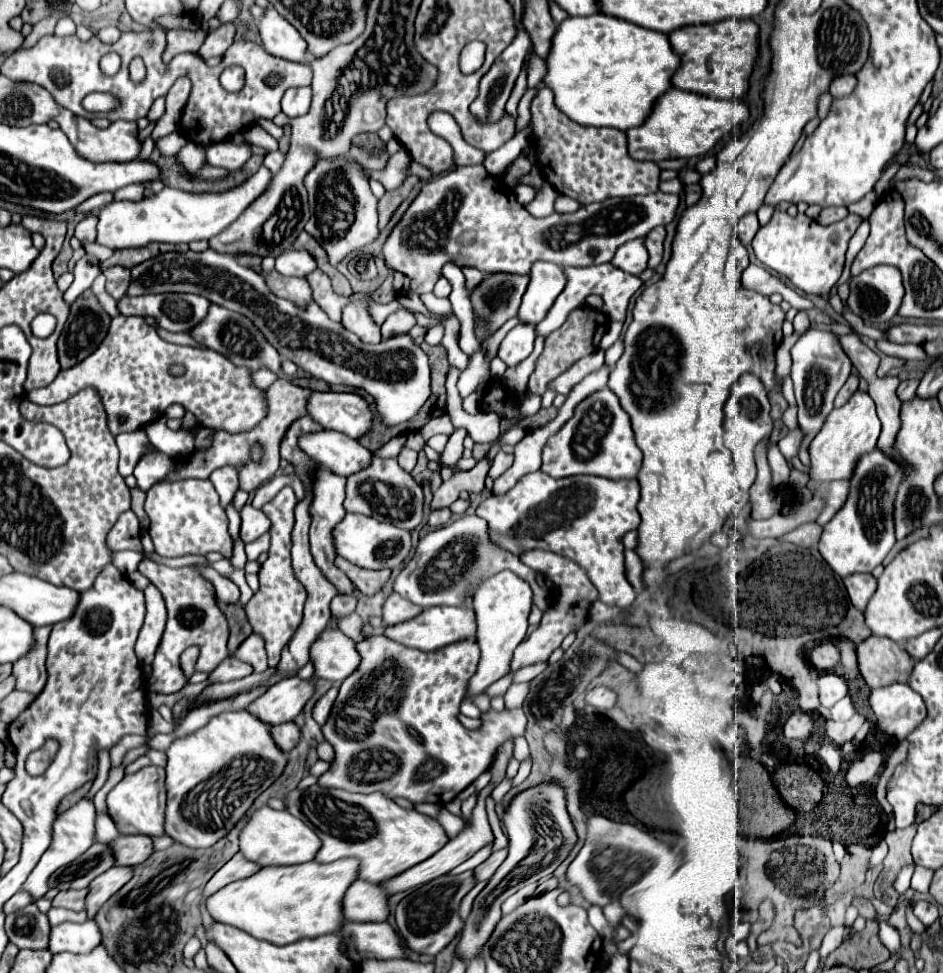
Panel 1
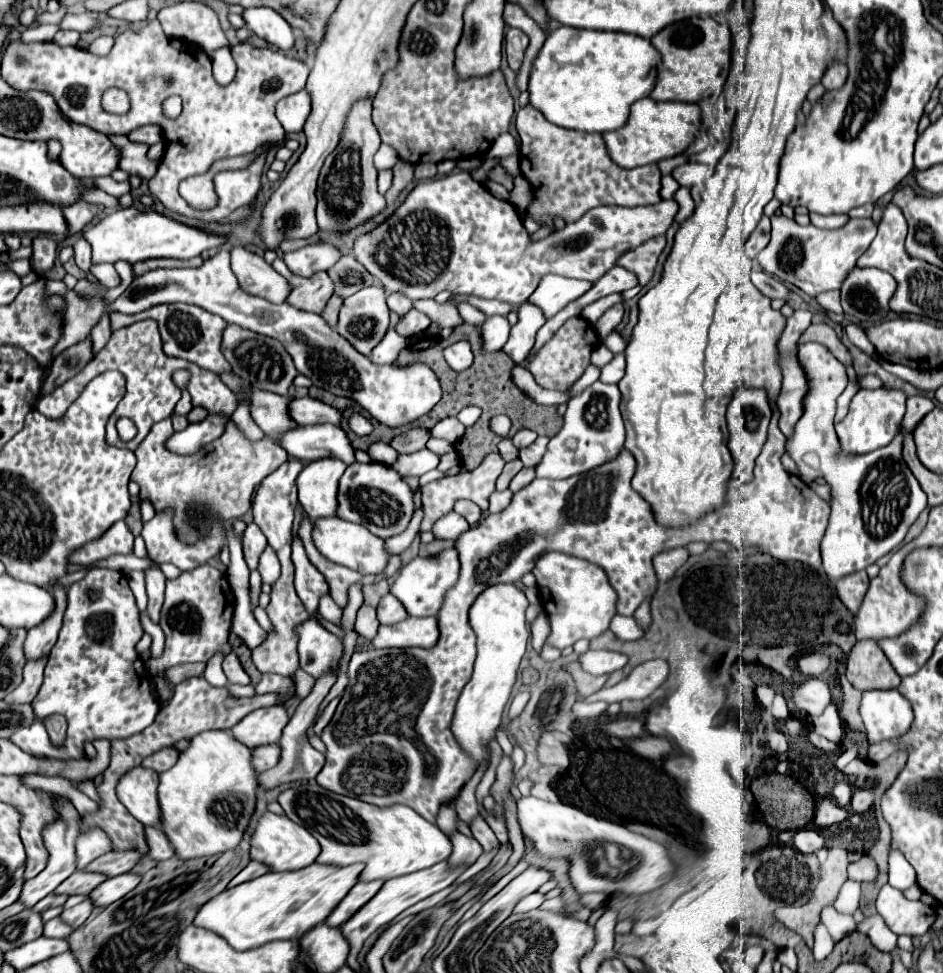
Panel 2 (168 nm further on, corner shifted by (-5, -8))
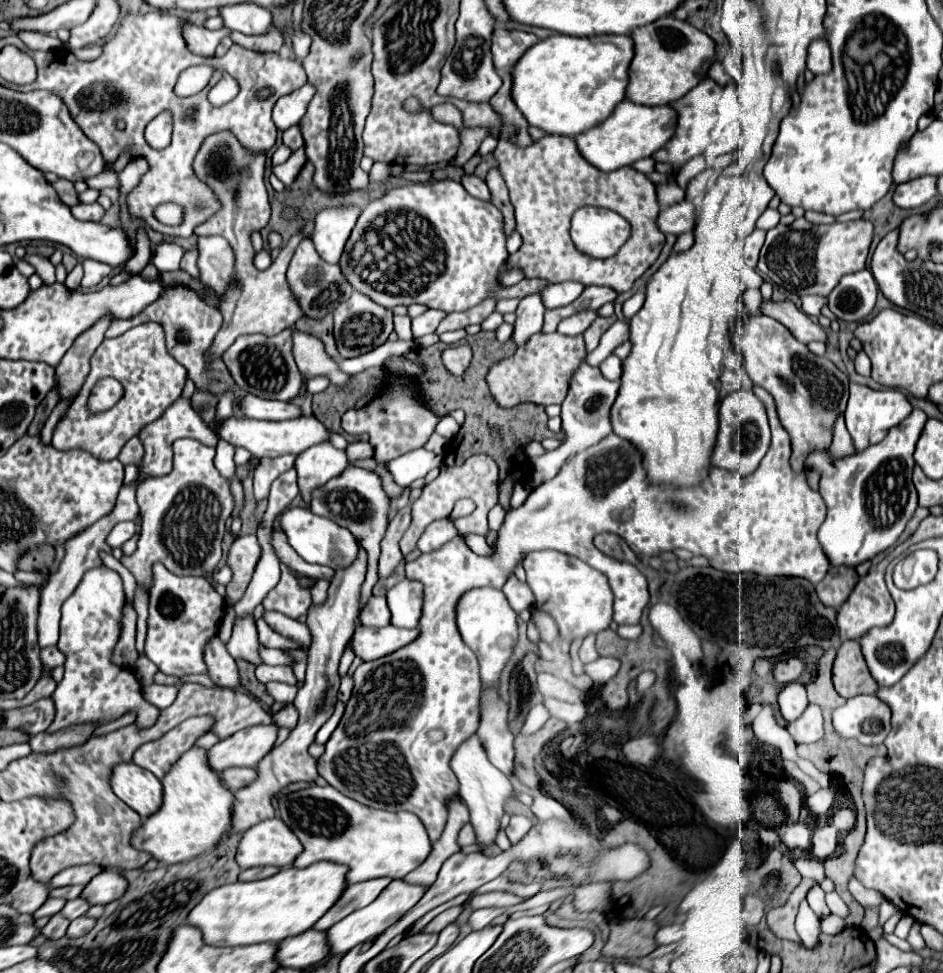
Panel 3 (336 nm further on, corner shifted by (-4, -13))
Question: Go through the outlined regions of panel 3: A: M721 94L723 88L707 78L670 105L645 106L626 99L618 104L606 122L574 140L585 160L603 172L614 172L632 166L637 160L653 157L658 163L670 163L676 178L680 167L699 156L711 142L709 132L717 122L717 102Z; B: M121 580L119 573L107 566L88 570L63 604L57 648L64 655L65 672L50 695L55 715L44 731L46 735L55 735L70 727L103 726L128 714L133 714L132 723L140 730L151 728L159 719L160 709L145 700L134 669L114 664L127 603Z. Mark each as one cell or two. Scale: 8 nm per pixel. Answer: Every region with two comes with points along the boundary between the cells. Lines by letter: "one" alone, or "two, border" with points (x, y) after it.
A: two, border (669, 105), (677, 115), (674, 132), (653, 156)
B: one

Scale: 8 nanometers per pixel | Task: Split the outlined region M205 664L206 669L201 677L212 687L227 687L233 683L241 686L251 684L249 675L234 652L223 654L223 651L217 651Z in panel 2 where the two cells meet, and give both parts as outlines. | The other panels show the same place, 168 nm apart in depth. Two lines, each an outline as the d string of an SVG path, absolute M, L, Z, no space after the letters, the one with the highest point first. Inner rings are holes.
M217 651L217 653L205 663L206 669L204 669L201 677L204 677L212 687L220 688L229 685L228 678L221 667L224 656L223 651Z
M230 652L225 654L221 667L228 678L229 684L236 683L241 686L251 684L250 677L246 674L244 668L242 668L236 653Z

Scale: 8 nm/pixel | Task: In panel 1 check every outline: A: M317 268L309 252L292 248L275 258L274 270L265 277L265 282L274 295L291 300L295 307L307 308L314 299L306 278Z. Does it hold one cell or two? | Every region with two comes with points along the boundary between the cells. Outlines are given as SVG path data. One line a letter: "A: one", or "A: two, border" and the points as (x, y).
A: two, border (273, 270), (284, 276), (305, 278)

